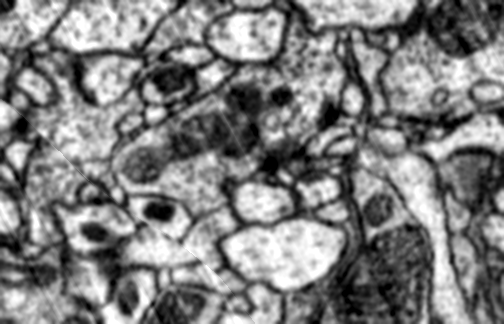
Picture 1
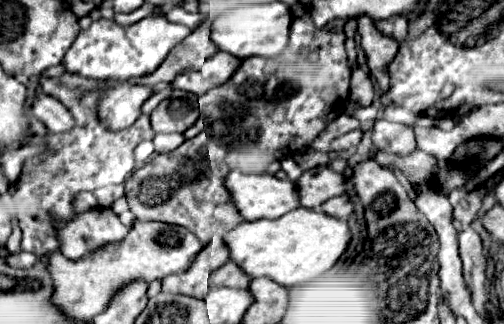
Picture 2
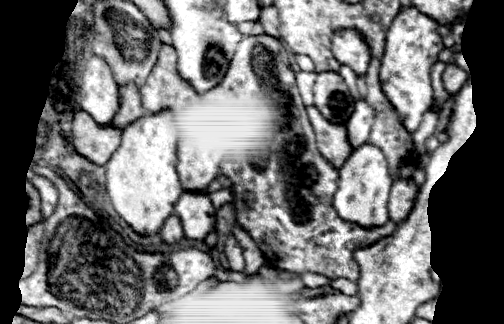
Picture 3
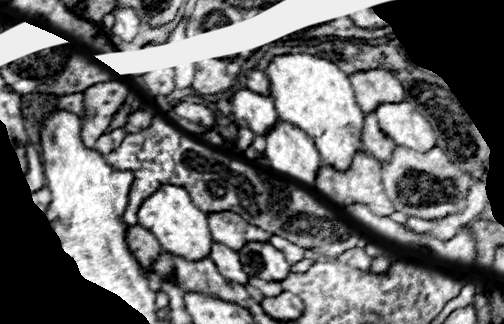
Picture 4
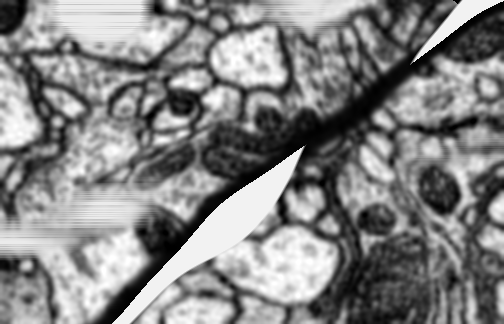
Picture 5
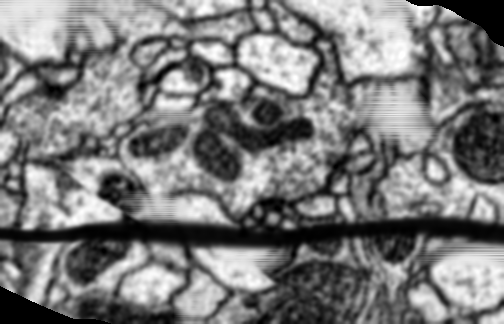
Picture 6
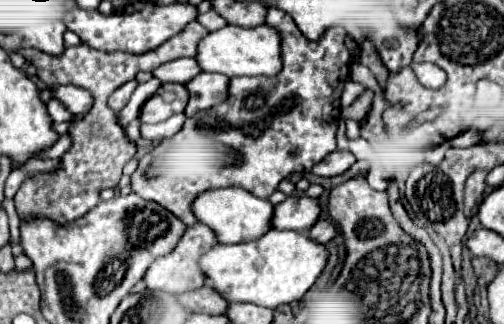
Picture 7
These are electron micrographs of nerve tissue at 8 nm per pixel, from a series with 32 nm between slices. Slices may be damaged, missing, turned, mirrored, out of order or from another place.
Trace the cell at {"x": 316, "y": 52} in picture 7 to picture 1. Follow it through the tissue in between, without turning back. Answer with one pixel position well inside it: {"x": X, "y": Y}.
{"x": 260, "y": 117}

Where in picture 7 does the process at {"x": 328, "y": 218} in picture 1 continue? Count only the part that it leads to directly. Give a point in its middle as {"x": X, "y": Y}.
{"x": 324, "y": 231}

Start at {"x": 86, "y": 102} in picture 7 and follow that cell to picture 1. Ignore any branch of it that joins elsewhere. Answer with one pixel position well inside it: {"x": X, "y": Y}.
{"x": 41, "y": 91}

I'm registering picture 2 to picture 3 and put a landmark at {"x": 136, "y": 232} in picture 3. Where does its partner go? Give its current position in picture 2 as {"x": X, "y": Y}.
{"x": 344, "y": 243}

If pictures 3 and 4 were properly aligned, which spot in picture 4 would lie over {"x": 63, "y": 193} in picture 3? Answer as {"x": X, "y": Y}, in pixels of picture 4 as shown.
{"x": 355, "y": 26}

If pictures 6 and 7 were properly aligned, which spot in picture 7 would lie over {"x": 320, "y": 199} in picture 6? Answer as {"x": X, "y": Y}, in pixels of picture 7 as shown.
{"x": 338, "y": 155}

